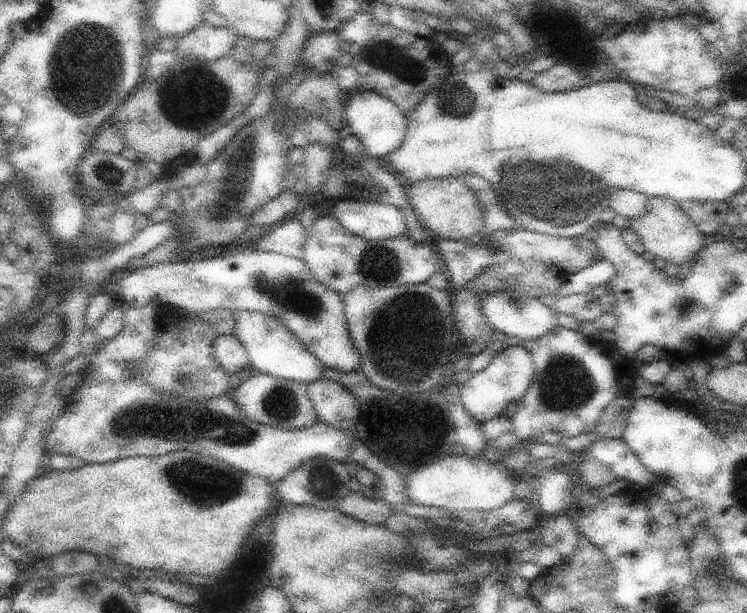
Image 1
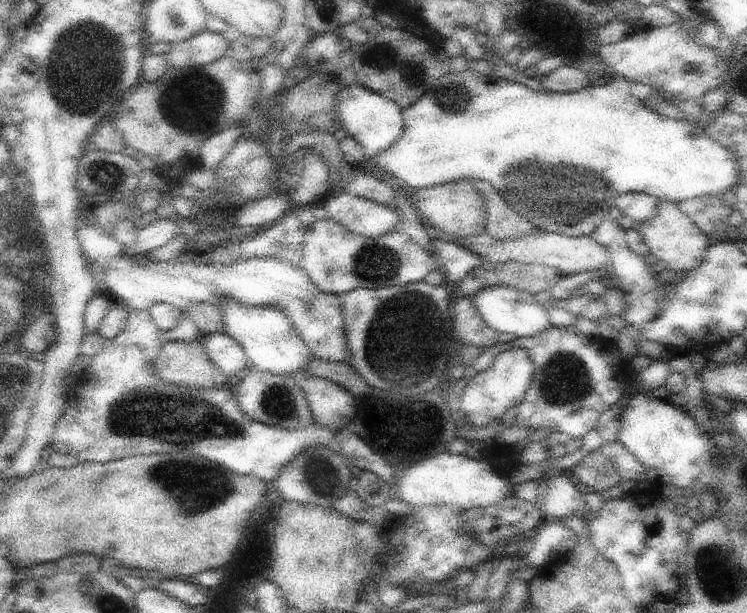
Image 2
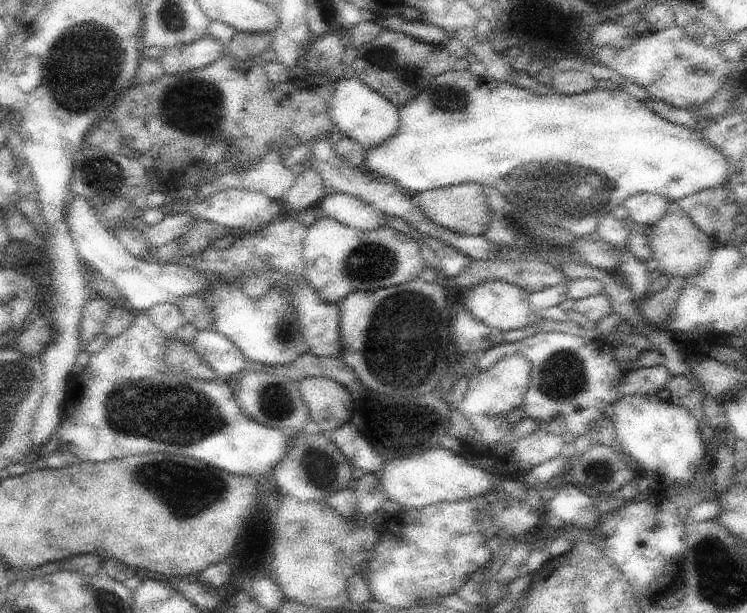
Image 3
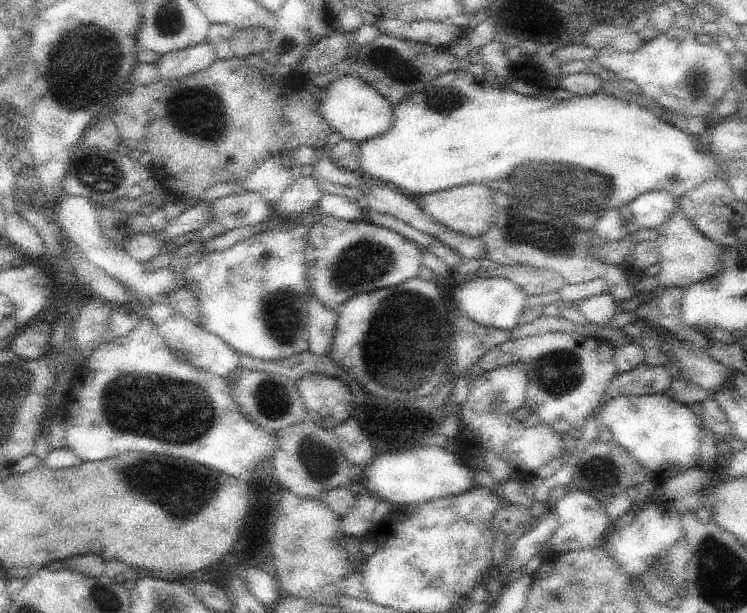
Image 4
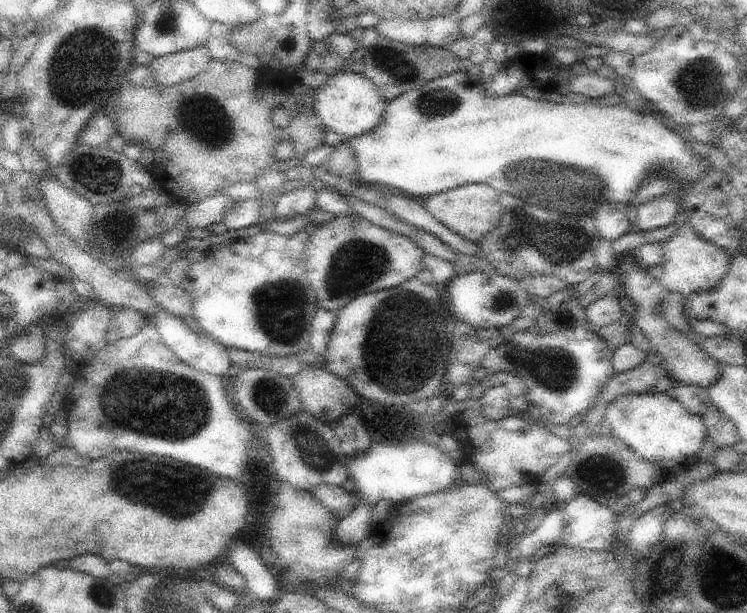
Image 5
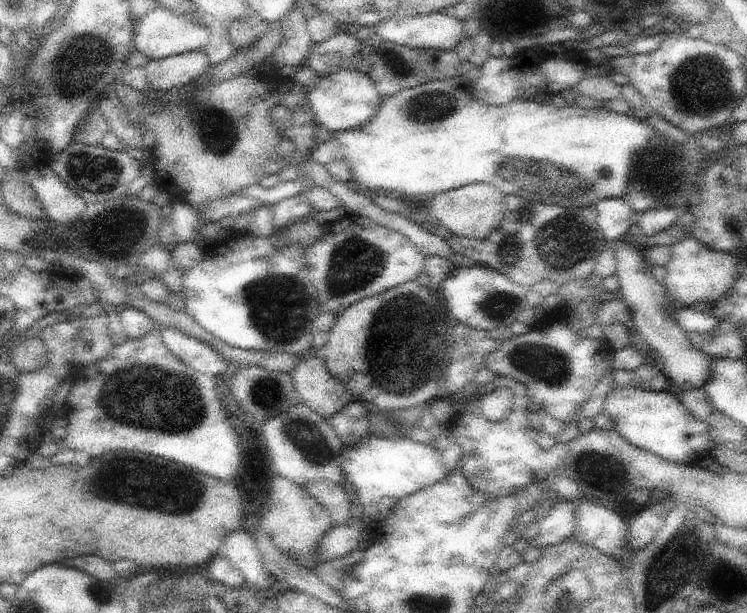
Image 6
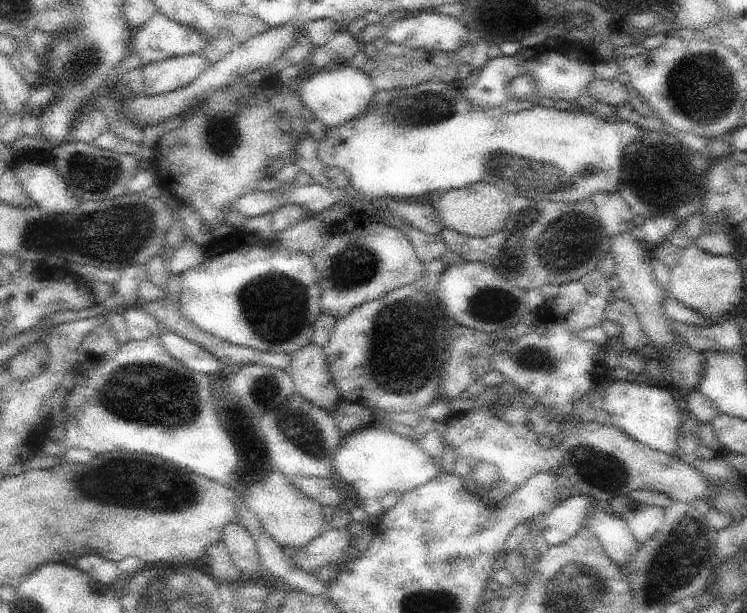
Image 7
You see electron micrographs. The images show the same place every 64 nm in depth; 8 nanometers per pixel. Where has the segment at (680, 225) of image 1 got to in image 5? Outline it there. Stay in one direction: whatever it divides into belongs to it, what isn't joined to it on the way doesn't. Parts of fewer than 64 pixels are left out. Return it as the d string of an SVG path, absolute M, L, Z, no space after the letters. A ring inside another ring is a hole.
M689 224L681 226L676 236L662 244L665 246L667 259L662 265L663 274L659 281L668 292L678 292L684 300L691 294L717 289L730 272L731 255L698 236Z

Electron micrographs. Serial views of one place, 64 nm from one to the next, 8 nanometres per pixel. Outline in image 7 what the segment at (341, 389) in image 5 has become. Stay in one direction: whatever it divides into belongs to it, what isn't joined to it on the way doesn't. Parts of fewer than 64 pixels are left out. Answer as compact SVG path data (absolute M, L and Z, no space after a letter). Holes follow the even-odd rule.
M310 341L291 356L286 370L298 393L313 405L332 411L342 400L330 374L325 349Z

